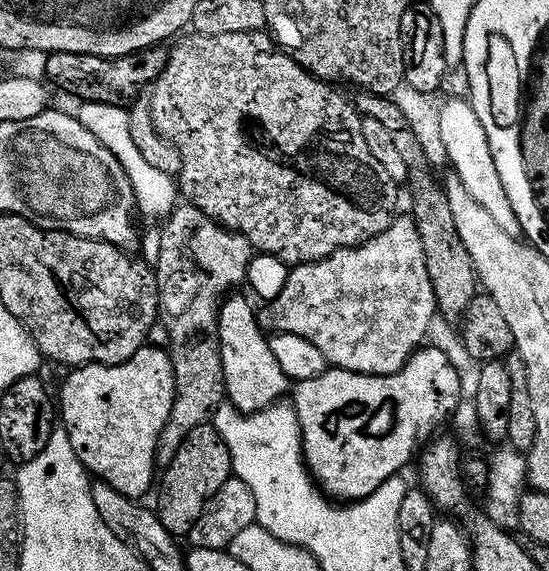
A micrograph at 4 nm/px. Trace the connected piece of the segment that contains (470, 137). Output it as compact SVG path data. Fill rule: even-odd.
M452 97L448 104L444 103L440 108L441 115L441 143L446 147L448 163L455 175L460 178L462 185L506 229L506 233L516 235L520 231L520 222L516 219L514 209L506 197L506 189L498 177L498 169L494 169L494 157L490 153L490 145L486 137L486 129L482 129L482 121L474 113L471 102L464 97Z

